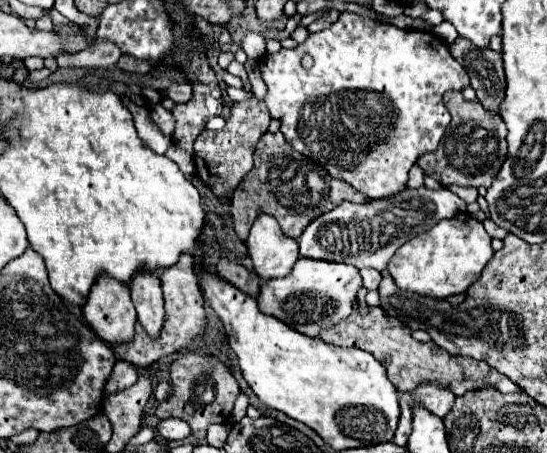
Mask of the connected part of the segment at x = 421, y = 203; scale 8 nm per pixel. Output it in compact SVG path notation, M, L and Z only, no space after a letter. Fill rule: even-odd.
M445 187L403 189L391 197L383 197L363 205L345 201L307 225L307 229L299 237L299 253L301 257L309 259L349 263L357 269L373 267L377 271L385 271L389 259L409 237L427 233L435 223L443 219L453 219L457 213L463 213L465 207L467 203Z

